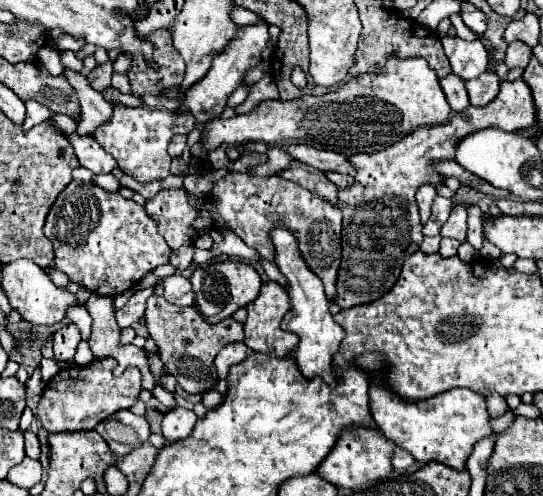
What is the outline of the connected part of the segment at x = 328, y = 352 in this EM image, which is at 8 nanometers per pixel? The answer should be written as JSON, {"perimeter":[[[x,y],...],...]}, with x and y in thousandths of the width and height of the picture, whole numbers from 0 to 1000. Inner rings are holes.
{"perimeter":[[[514,454],[514,458],[506,458],[506,466],[499,466],[499,482],[506,494],[506,530],[510,530],[514,546],[532,567],[529,591],[536,599],[540,619],[521,639],[517,663],[543,671],[551,679],[551,696],[540,712],[540,724],[543,724],[543,732],[562,764],[591,760],[602,776],[617,780],[621,772],[617,772],[617,756],[610,748],[610,724],[624,704],[624,696],[635,679],[635,667],[628,663],[628,655],[621,655],[613,647],[613,635],[606,631],[606,607],[599,603],[599,587],[591,579],[591,567],[584,567],[584,554],[576,554],[569,546],[569,538],[562,538],[562,526],[554,522],[551,506],[547,506],[547,482],[540,478],[540,470]]]}

